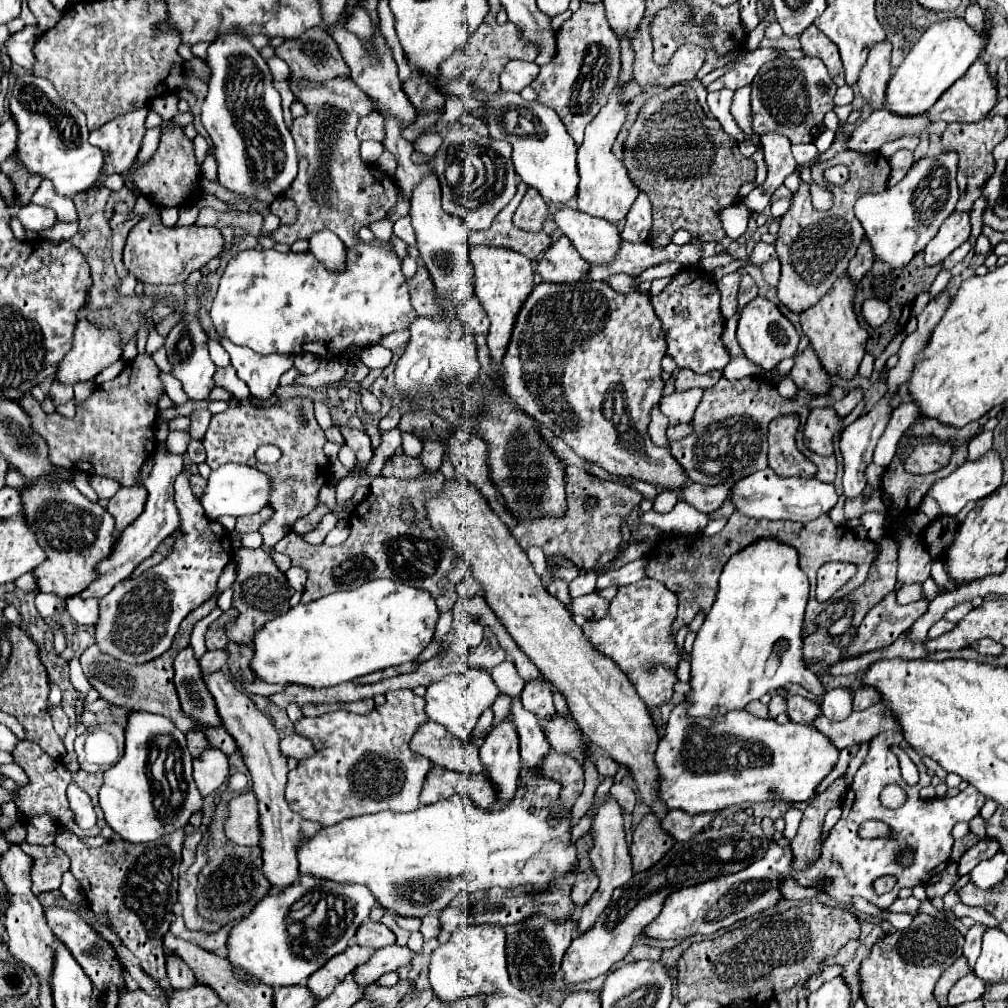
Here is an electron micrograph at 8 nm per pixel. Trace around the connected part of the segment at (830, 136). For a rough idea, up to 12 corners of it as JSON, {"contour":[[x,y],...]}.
{"contour":[[822,129],[816,135],[814,145],[820,153],[830,149],[834,131]]}

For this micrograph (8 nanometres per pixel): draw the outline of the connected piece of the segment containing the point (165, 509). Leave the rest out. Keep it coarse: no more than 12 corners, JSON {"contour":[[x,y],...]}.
{"contour":[[160,441],[144,487],[146,509],[122,531],[98,579],[102,599],[180,527],[174,479],[182,455]]}

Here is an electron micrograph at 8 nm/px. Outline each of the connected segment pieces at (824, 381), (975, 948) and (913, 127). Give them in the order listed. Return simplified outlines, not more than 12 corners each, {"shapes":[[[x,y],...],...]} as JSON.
{"shapes":[[[812,347],[794,355],[790,377],[812,395],[830,389],[830,377]],[[974,923],[966,933],[963,956],[972,970],[981,953],[982,933]],[[874,111],[850,133],[848,149],[870,153],[916,135],[914,157],[928,151],[928,115]]]}

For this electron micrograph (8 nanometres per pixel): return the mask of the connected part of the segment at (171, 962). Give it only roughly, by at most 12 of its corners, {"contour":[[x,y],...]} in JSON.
{"contour":[[166,953],[168,983],[186,989],[196,983],[192,969]]}

